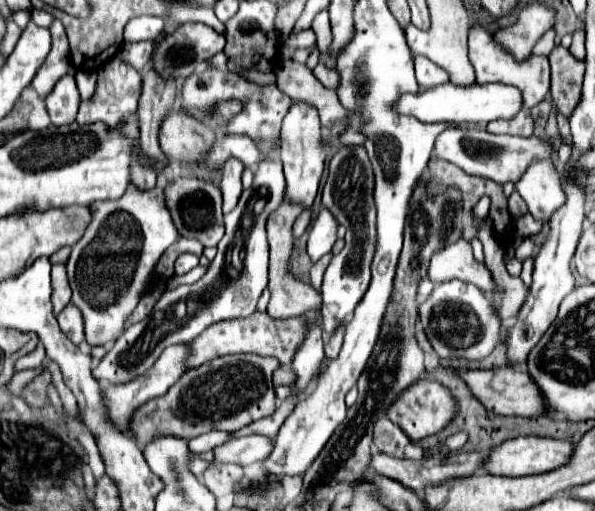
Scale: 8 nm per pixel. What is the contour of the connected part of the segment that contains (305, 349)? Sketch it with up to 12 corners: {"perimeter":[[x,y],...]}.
{"perimeter":[[306,312],[306,336],[290,370],[290,396],[312,390],[322,374],[320,314]]}

